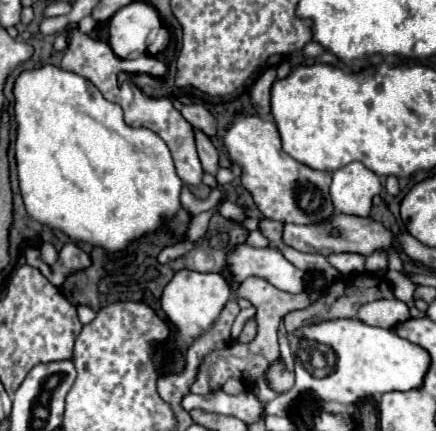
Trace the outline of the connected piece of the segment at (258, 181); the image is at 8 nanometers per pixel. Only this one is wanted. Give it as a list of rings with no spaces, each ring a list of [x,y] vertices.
[[[236,113],[224,133],[224,145],[230,159],[242,167],[242,187],[252,193],[256,207],[266,219],[282,223],[320,223],[334,213],[328,195],[330,173],[310,169],[284,153],[280,133],[272,121],[264,121],[258,115]]]

